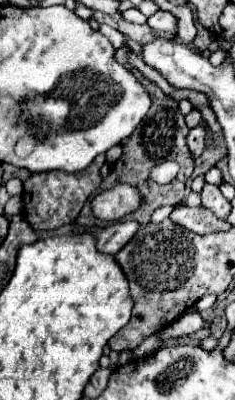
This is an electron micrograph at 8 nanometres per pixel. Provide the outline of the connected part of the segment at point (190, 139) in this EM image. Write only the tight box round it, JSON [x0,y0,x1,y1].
[186,127,204,157]

